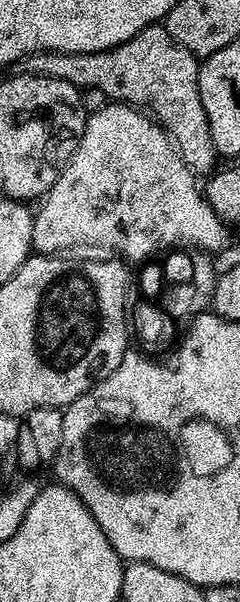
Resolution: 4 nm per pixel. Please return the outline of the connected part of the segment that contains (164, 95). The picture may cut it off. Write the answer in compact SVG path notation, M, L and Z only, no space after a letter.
M153 25L142 29L133 39L127 39L111 51L73 55L45 51L21 59L18 67L29 75L49 75L81 89L93 87L108 95L104 97L109 100L146 109L147 114L168 132L169 139L175 143L176 150L189 169L197 176L208 177L217 170L218 156L198 89L200 65L201 60L178 45L164 26Z

